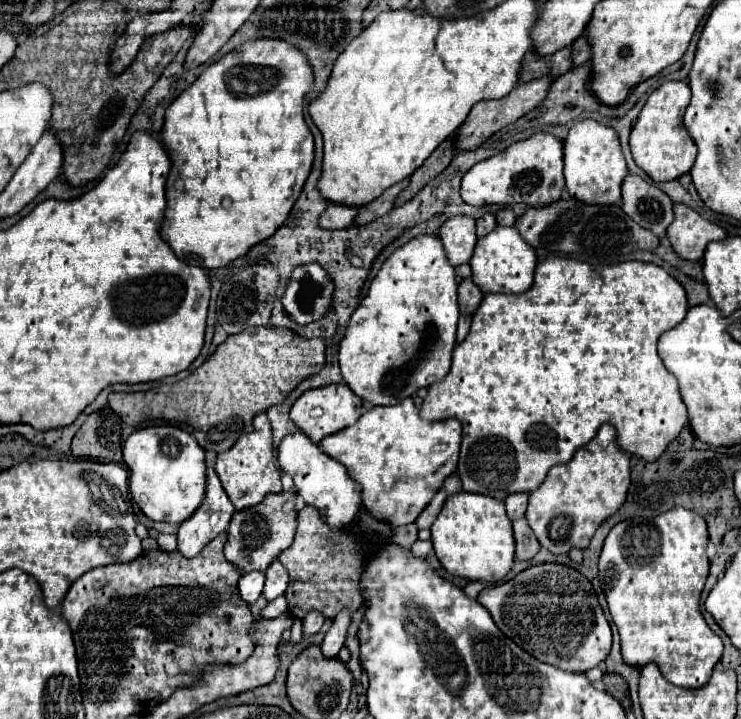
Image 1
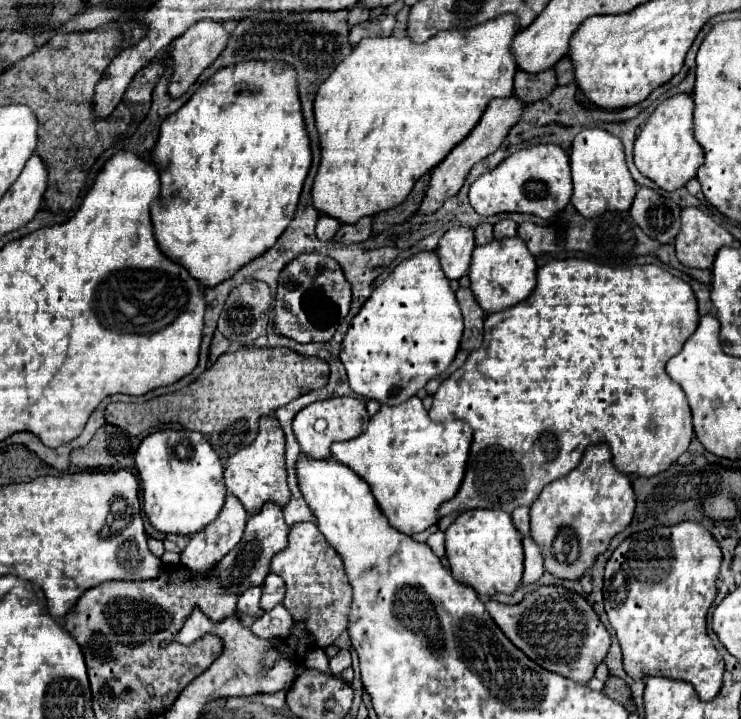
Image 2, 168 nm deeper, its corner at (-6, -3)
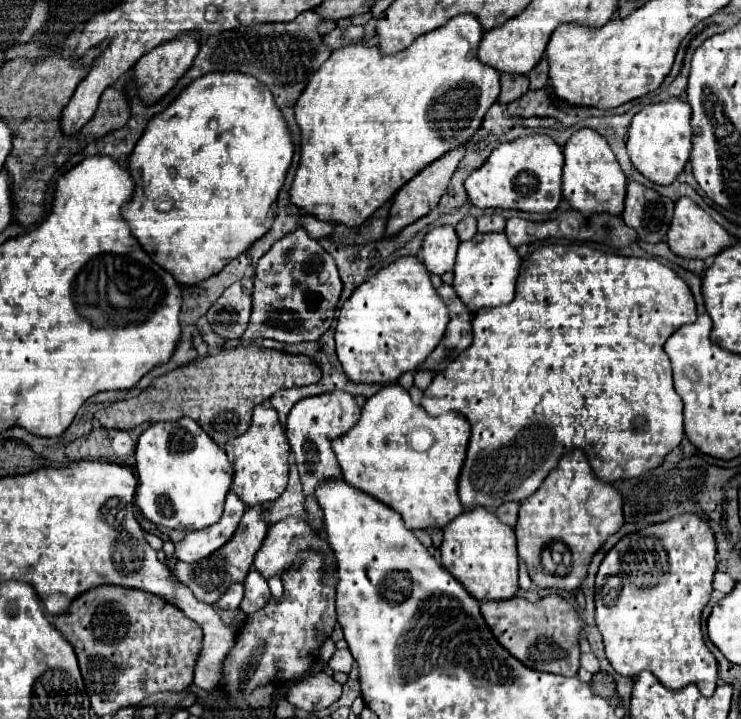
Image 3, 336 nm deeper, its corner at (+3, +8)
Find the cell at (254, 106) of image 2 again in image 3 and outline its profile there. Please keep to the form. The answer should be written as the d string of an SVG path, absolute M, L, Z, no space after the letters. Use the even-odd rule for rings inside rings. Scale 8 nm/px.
M205 73L203 77L199 77L191 85L187 85L187 89L183 89L183 93L179 93L179 97L165 111L161 111L159 115L155 115L149 121L145 133L137 141L133 153L129 155L129 171L135 179L135 195L129 201L129 205L123 207L123 217L127 217L125 221L129 223L131 233L143 245L143 249L151 255L151 259L155 263L159 263L163 269L173 273L181 285L195 285L195 283L219 273L229 261L233 261L237 255L247 251L259 237L263 237L263 233L267 233L271 229L273 217L275 217L275 213L273 213L275 209L271 209L271 207L277 201L277 195L283 187L287 169L293 159L293 151L295 151L293 135L287 127L285 117L281 115L279 107L275 105L271 91L265 85L259 85L255 81L255 77L247 77L247 73Z

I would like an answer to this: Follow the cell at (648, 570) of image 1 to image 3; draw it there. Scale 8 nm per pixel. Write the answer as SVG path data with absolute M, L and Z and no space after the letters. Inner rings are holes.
M691 513L671 517L671 521L647 525L643 531L625 535L601 561L595 581L595 621L603 635L605 655L613 669L627 677L651 671L665 687L681 689L695 683L701 695L711 697L717 687L717 661L707 649L701 633L701 611L713 591L711 581L717 569L717 547L709 525Z

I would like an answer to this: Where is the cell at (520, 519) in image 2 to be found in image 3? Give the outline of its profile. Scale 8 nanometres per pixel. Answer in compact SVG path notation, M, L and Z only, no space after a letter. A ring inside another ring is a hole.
M507 501L507 503L503 503L503 505L499 505L499 507L497 507L495 515L497 515L497 517L499 517L499 519L505 523L505 525L515 527L517 517L519 517L519 503Z

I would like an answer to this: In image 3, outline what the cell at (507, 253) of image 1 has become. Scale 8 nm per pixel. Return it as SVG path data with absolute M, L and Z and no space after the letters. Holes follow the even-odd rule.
M477 233L469 241L461 241L455 263L453 287L459 299L473 311L481 307L495 307L513 301L515 283L519 277L521 257L507 241L505 233Z

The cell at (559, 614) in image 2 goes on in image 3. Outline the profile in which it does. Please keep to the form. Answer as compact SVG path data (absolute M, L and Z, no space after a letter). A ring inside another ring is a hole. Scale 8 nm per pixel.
M557 593L541 597L537 603L527 599L511 597L507 601L483 601L481 615L491 627L497 641L509 651L515 653L519 661L527 667L547 673L557 673L573 677L579 671L579 635L583 633L583 619L571 607L567 599Z

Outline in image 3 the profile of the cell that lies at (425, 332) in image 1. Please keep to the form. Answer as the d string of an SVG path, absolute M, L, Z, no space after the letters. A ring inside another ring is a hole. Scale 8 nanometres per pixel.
M413 255L399 257L391 265L369 277L365 283L361 283L341 307L335 327L337 359L347 379L353 383L395 383L403 373L413 373L431 355L431 351L441 341L449 319L449 309L433 287L427 267Z

